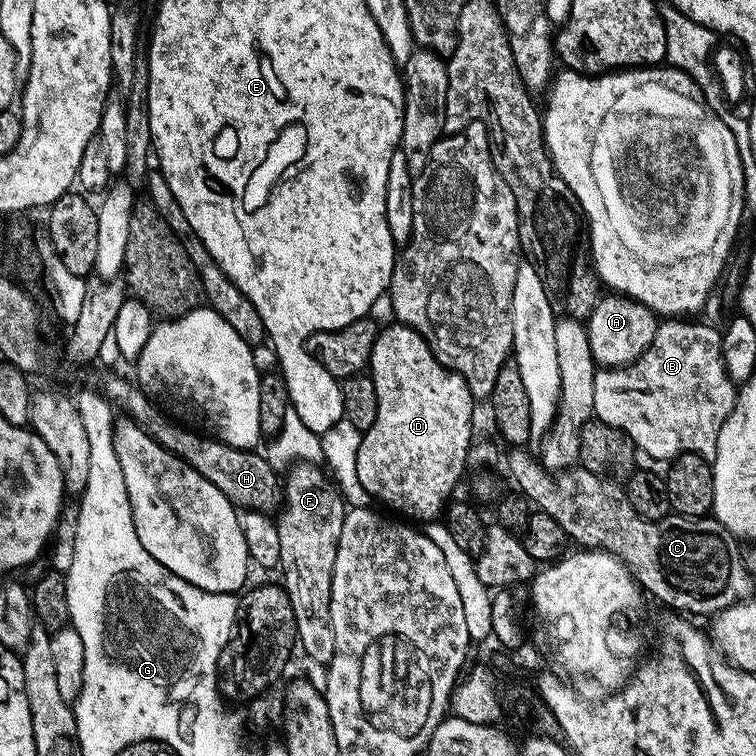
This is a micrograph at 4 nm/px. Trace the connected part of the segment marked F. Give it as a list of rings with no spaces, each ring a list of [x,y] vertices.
[[[297,462],[287,472],[288,477],[285,475],[282,480],[282,511],[275,521],[281,546],[278,568],[284,571],[282,587],[288,593],[290,606],[294,610],[299,651],[304,651],[314,663],[326,666],[334,658],[330,598],[334,558],[342,538],[346,503],[332,476],[319,463]]]

